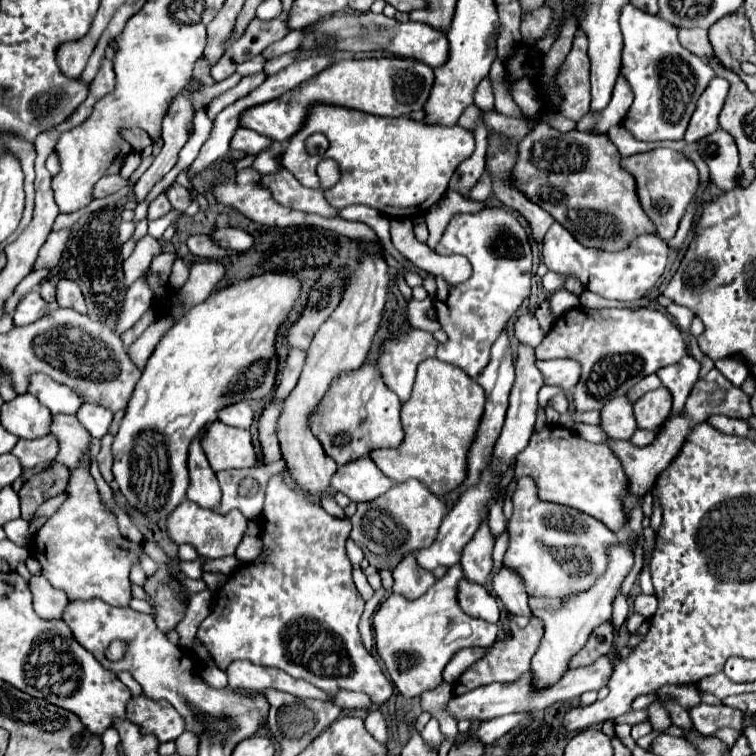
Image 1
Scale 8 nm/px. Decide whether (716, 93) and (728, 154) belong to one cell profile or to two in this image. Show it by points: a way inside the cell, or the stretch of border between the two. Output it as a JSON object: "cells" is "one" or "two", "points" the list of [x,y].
{"cells":"two","points":[[695,147],[697,143],[700,143],[704,138],[714,134],[719,129]]}

